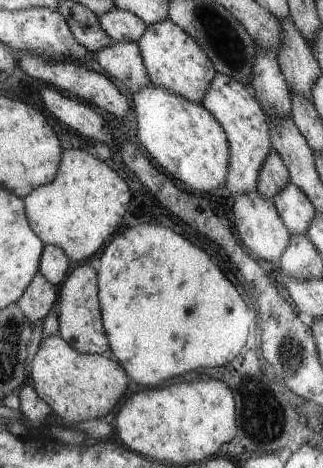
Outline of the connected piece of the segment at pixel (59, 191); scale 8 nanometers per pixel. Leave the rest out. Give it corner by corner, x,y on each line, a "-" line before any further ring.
63,148
56,178
46,186
36,186
23,201
30,228
45,245
63,250
70,262
86,262
97,257
112,236
123,227
123,216
128,210
130,198
132,194
126,182
102,160
82,150

